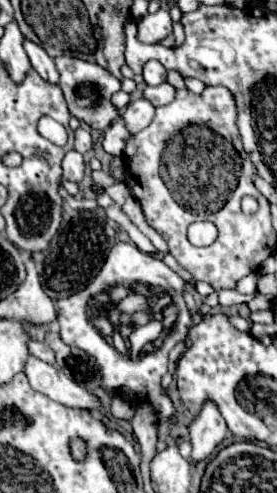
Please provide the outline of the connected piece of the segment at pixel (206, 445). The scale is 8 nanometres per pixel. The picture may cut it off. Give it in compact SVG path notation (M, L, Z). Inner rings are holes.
M206 402L206 408L202 408L202 412L190 424L192 462L198 464L208 460L226 436L228 436L228 428L226 422L222 420L222 414L218 412L218 408L214 408L214 404Z

